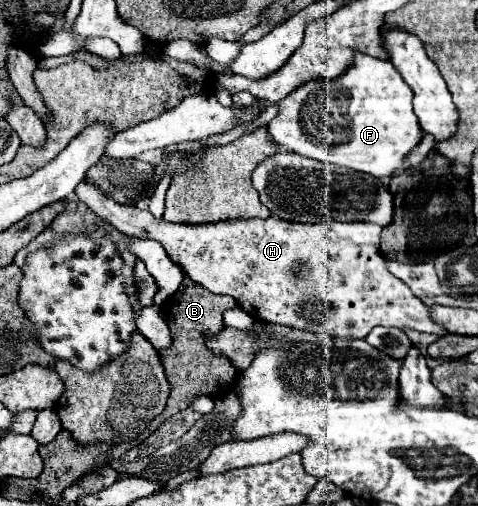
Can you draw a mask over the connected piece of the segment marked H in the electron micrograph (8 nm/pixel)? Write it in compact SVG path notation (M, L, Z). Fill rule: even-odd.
M79 183L75 189L79 201L83 201L97 217L109 221L115 229L125 235L147 235L149 239L159 241L173 263L181 265L187 275L207 287L211 293L229 295L233 297L241 309L245 309L257 321L279 323L295 329L305 329L311 333L331 333L339 339L363 339L373 327L387 325L387 327L401 327L401 329L415 329L435 335L447 335L447 331L435 325L429 319L429 307L425 307L411 289L401 281L395 279L387 271L385 257L379 253L377 245L355 245L347 239L339 239L325 223L319 225L303 225L291 223L283 219L247 219L247 221L231 221L231 223L211 223L211 225L197 225L197 227L183 227L167 221L157 221L147 209L139 207L125 207L107 199L97 187L89 183Z

